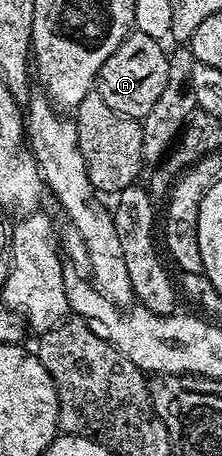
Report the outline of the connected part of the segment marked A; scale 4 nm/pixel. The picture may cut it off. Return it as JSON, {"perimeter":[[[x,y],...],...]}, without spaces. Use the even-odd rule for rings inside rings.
{"perimeter":[[[132,31],[126,39],[105,59],[97,78],[97,92],[113,111],[126,117],[142,119],[153,111],[153,103],[161,99],[161,91],[165,91],[165,83],[169,75],[167,62],[168,50],[157,39],[149,35]]]}

